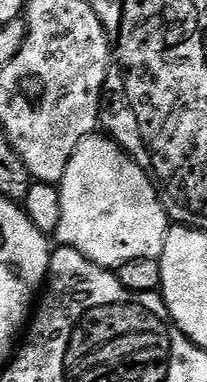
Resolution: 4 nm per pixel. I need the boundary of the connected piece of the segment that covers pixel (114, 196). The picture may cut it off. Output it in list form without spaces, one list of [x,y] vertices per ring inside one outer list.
[[[103,137],[84,138],[74,156],[70,156],[70,164],[66,164],[66,172],[58,184],[62,196],[62,220],[58,223],[54,238],[59,245],[82,252],[82,256],[94,264],[115,271],[117,266],[126,264],[126,260],[159,258],[166,244],[170,219],[160,203],[160,192],[148,171],[138,165],[111,137]]]

